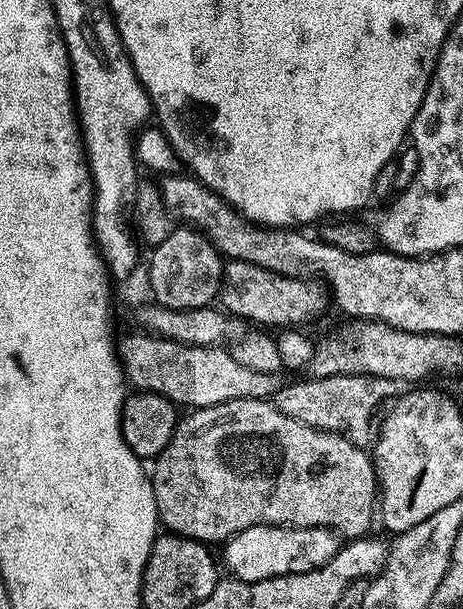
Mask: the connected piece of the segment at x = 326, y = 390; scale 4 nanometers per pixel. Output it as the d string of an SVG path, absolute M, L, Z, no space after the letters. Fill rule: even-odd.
M333 374L323 378L303 377L303 382L279 385L272 395L273 405L284 416L300 420L317 430L327 430L344 436L354 446L369 447L378 437L382 402L397 399L400 386L395 379L377 378L371 374ZM390 398L390 399L389 399ZM382 406L382 407L381 407ZM378 409L379 414L378 414Z

